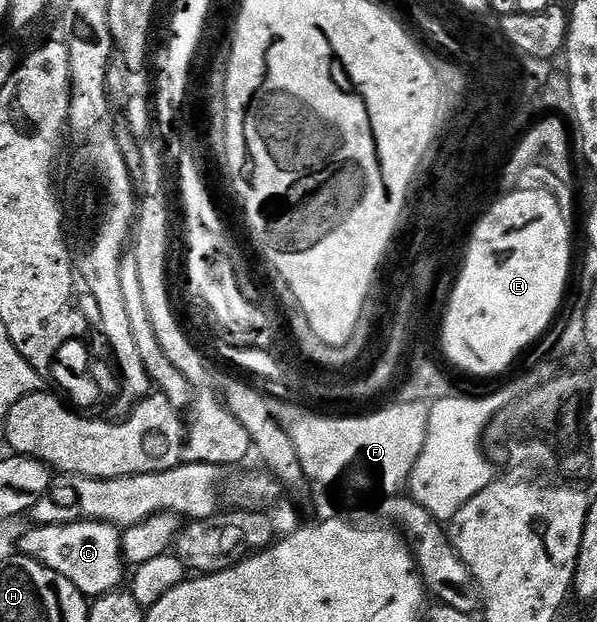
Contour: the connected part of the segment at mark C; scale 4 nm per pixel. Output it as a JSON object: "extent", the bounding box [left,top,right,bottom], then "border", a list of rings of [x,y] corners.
{"extent":[18,521,124,599],"border":[[[74,521],[64,525],[35,525],[19,541],[18,552],[65,575],[83,596],[94,599],[112,593],[124,583],[123,539],[116,526],[104,521]]]}

